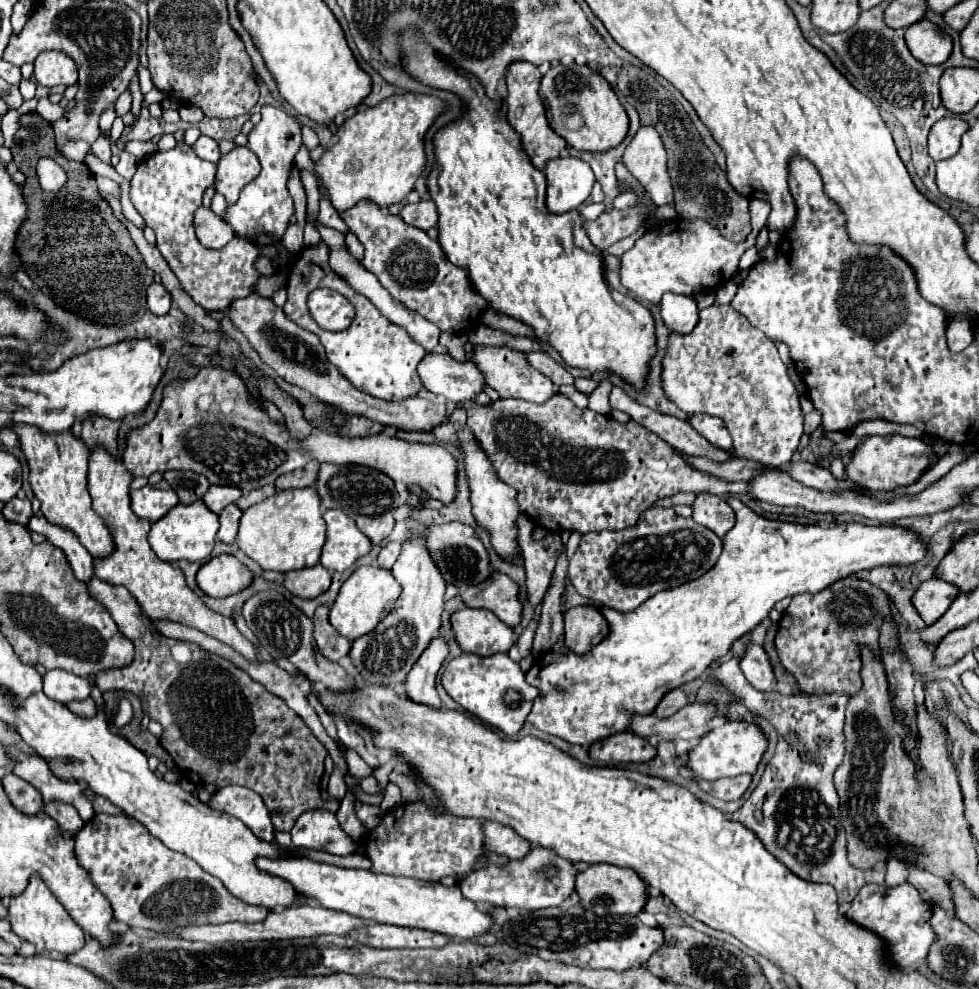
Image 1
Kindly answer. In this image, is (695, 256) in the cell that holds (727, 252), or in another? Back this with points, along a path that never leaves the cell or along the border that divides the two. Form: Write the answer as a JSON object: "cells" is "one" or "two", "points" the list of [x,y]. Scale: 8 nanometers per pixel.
{"cells":"one","points":[[713,262]]}

